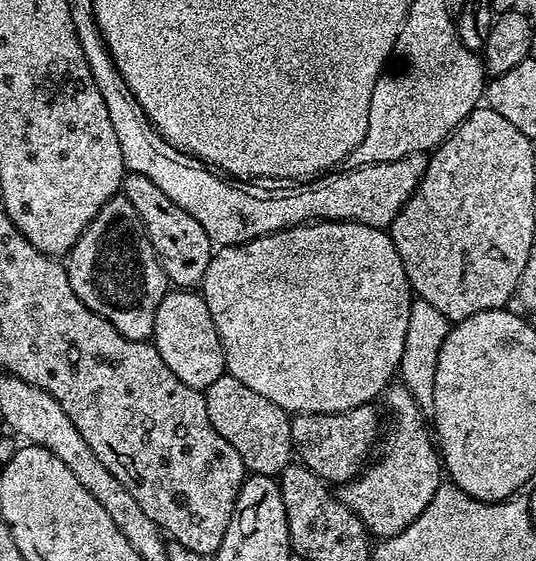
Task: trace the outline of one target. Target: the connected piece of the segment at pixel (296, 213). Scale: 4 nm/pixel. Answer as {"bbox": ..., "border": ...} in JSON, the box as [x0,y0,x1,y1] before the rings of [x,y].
{"bbox":[106,99,429,247],"border":[[[108,99],[106,111],[110,114],[114,135],[118,135],[118,147],[122,147],[125,170],[146,175],[146,179],[150,179],[150,183],[159,187],[169,199],[174,199],[186,215],[194,215],[194,219],[202,223],[202,231],[206,231],[216,247],[241,245],[256,237],[265,237],[313,221],[357,221],[363,225],[373,225],[375,229],[387,230],[420,186],[428,169],[429,158],[425,154],[408,153],[402,159],[386,163],[348,169],[344,173],[329,172],[293,188],[296,189],[293,193],[284,193],[281,197],[259,197],[256,193],[239,189],[236,186],[239,184],[217,175],[211,168],[200,163],[189,163],[177,156],[157,135],[136,101]]]}

